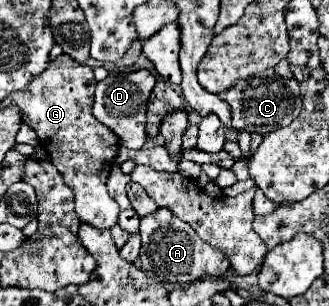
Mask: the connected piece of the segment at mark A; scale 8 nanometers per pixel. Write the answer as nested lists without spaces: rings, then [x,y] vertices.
[[[156,209],[154,213],[142,217],[140,235],[142,235],[142,249],[140,249],[142,269],[154,273],[160,281],[186,285],[198,279],[224,275],[230,269],[230,263],[224,257],[224,253],[204,243],[196,235],[196,231],[188,223],[178,219],[170,209]]]

